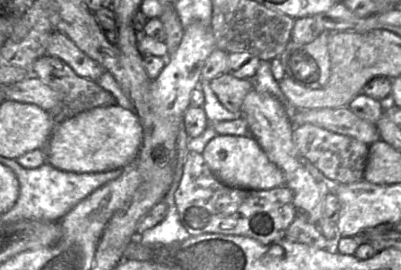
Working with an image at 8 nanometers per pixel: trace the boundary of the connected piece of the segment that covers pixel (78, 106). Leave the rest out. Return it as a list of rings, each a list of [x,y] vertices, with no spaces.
[[[44,54],[32,65],[31,73],[59,94],[60,101],[48,111],[53,124],[53,130],[65,120],[75,115],[99,106],[109,106],[116,103],[115,97],[99,86],[96,81],[81,77],[58,57]]]

